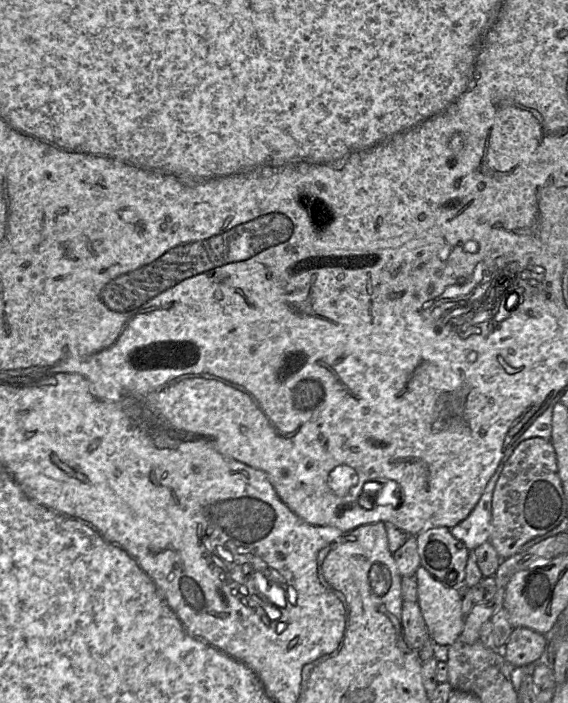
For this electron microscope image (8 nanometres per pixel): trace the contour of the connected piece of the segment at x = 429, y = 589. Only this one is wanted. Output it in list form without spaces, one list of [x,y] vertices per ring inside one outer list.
[[[423,566],[415,572],[418,604],[432,642],[450,646],[460,636],[465,615],[459,592],[434,578]]]

